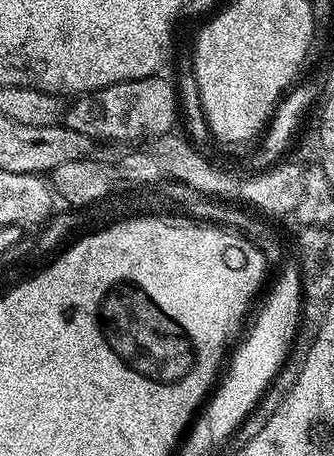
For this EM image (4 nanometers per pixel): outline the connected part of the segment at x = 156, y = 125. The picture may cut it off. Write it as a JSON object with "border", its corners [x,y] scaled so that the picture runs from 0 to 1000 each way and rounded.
{"border":[[[470,167],[443,178],[443,182],[431,182],[422,171],[410,171],[407,175],[395,175],[392,180],[350,180],[347,184],[335,184],[332,189],[314,189],[311,193],[299,193],[296,197],[275,197],[266,206],[237,206],[231,213],[219,217],[222,224],[195,235],[192,241],[192,274],[204,281],[216,281],[228,289],[251,289],[251,298],[263,298],[272,307],[293,307],[293,303],[308,303],[317,311],[401,311],[389,316],[413,316],[422,303],[452,303],[452,307],[470,307],[482,303],[488,296],[506,296],[512,287],[524,281],[521,276],[521,257],[533,250],[533,215],[521,208],[521,189],[509,180],[494,180],[485,167]]]}

